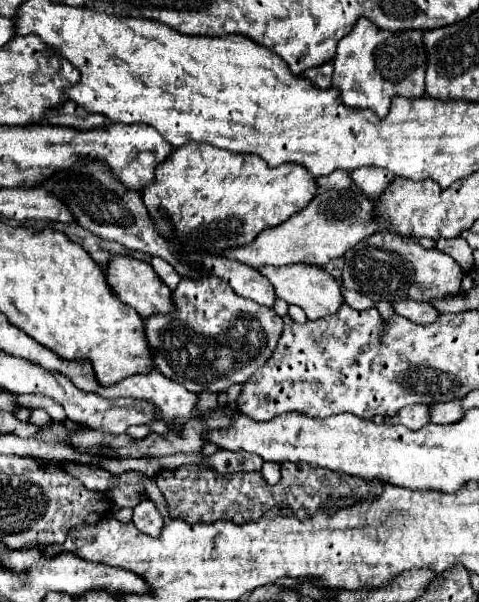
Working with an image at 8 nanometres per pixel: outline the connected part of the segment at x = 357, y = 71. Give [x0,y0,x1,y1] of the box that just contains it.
[333,17,427,117]

